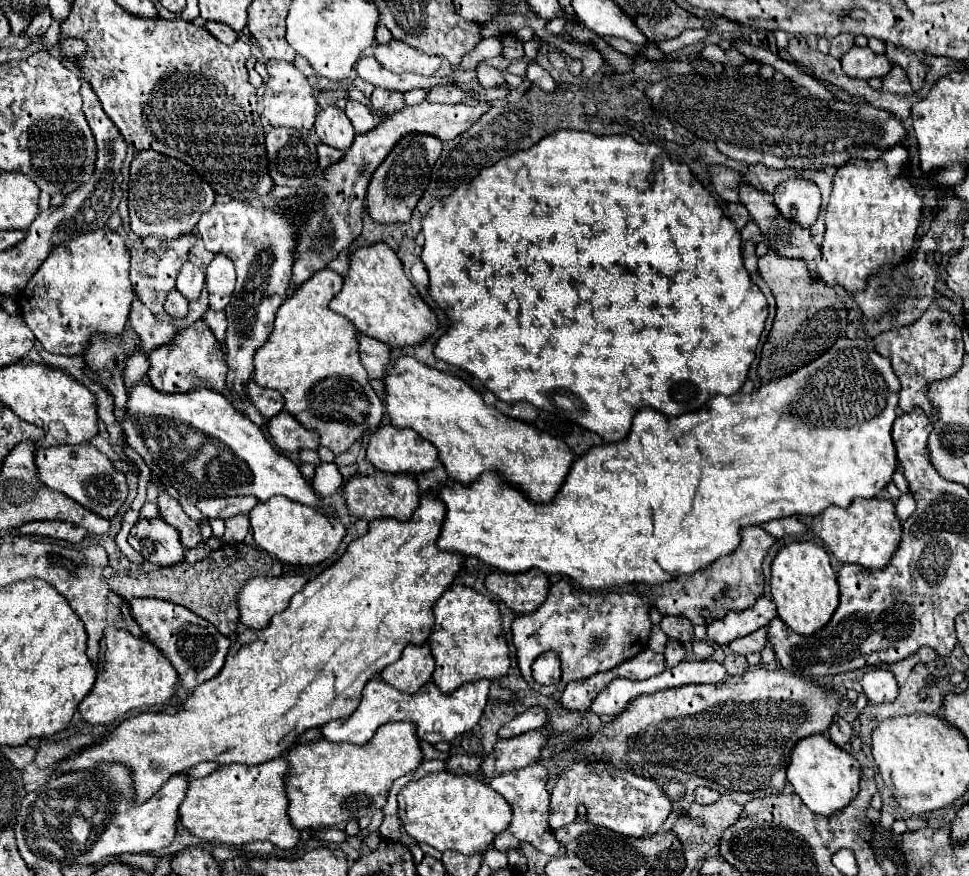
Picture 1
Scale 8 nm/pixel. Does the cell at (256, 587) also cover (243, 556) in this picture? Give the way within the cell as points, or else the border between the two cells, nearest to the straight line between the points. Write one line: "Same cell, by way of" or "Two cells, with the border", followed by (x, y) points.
Two cells, with the border (240, 626), (239, 607), (236, 605), (236, 597), (237, 593), (239, 593), (243, 589), (243, 586), (251, 578), (254, 577), (279, 577), (286, 573)

